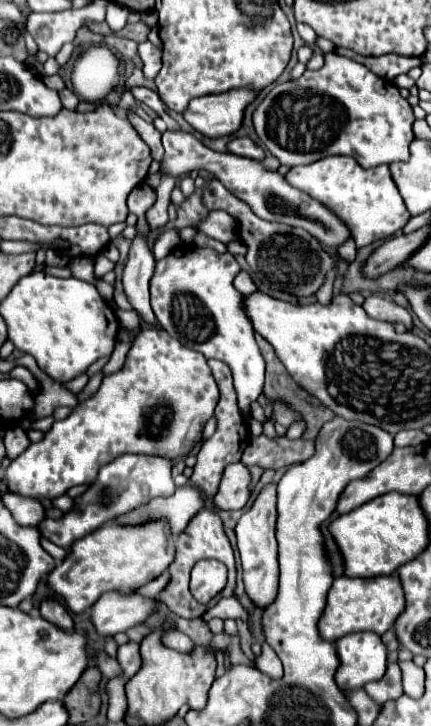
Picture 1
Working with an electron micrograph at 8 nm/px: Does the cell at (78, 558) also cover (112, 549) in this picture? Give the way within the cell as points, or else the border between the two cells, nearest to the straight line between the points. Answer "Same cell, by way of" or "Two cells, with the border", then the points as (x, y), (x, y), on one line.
Same cell, by way of (93, 546)

